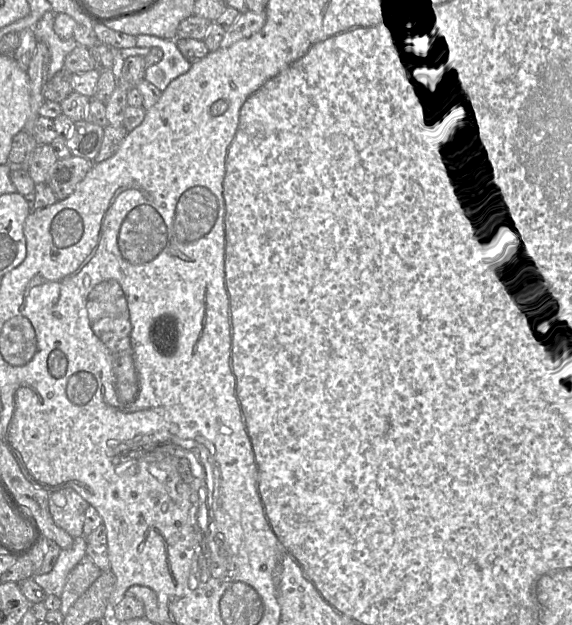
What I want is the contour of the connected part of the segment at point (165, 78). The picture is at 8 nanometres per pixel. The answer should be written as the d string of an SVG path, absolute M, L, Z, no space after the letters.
M150 35L136 37L135 47L159 48L163 51L162 59L145 69L144 79L163 92L169 83L186 73L191 64L183 57L176 46L175 40L167 40Z

